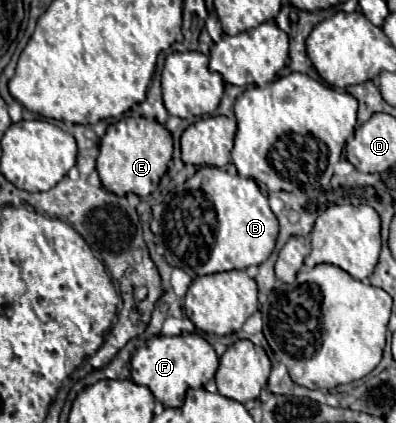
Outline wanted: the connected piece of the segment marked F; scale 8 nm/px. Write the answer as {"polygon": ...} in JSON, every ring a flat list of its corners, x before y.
{"polygon":[[178,335,178,337,152,337,134,353,132,361,132,379,138,385,144,385,164,407,180,407,188,389,206,387,214,379,218,369,218,355,212,345,200,335]]}

